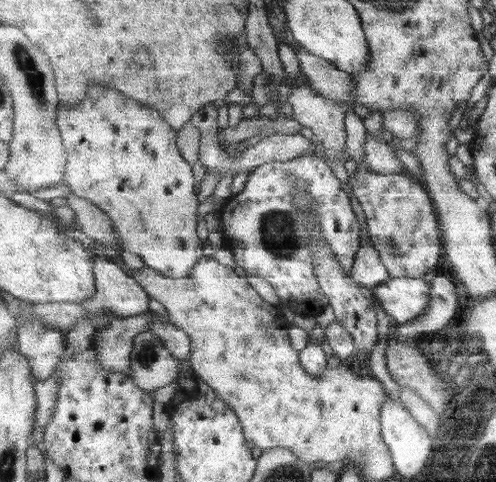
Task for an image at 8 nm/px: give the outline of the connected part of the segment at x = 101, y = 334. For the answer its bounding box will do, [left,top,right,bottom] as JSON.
[93,311,154,376]

